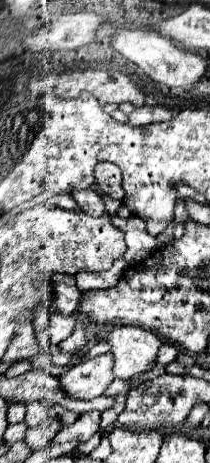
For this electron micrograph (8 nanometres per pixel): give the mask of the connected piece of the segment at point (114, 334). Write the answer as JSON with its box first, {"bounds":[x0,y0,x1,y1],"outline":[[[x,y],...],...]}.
{"bounds":[103,325,163,379],"outline":[[[135,325],[113,327],[103,335],[103,339],[111,343],[111,353],[115,357],[113,373],[123,379],[149,371],[157,361],[159,347],[163,345],[163,339],[153,331]]]}

